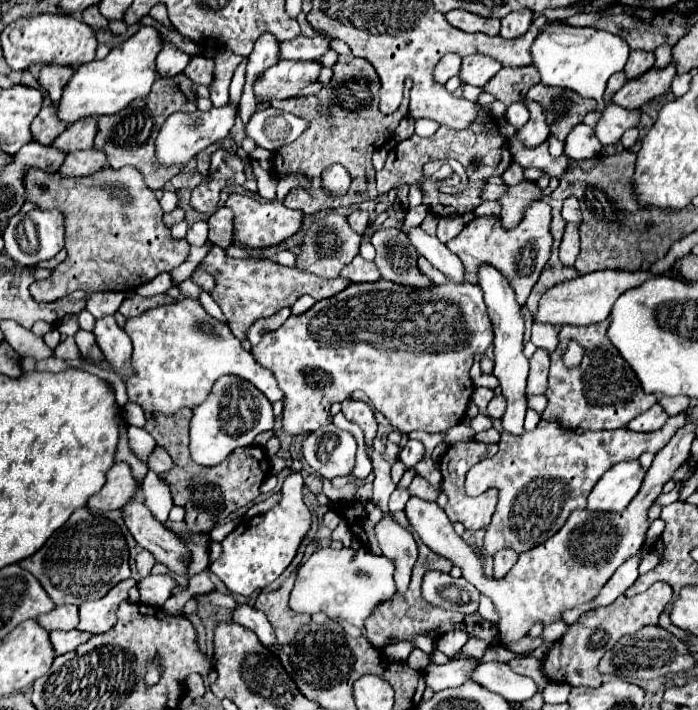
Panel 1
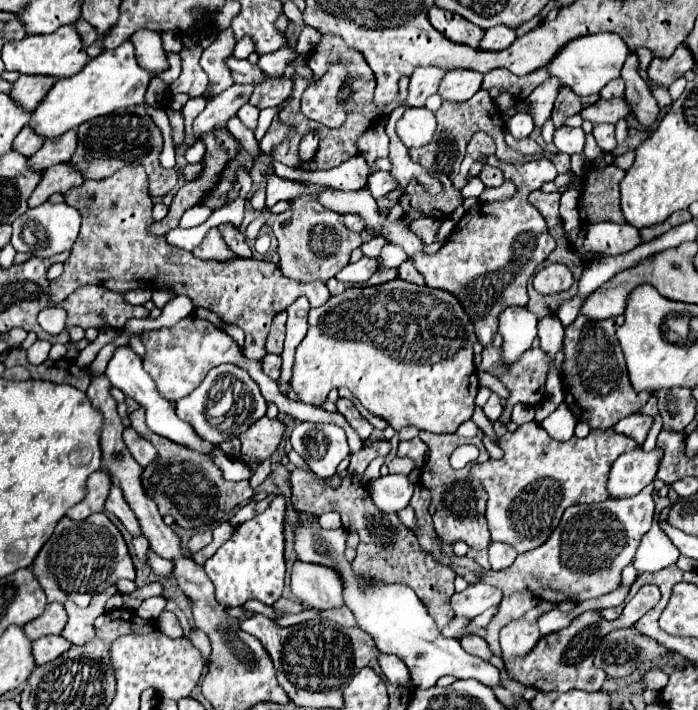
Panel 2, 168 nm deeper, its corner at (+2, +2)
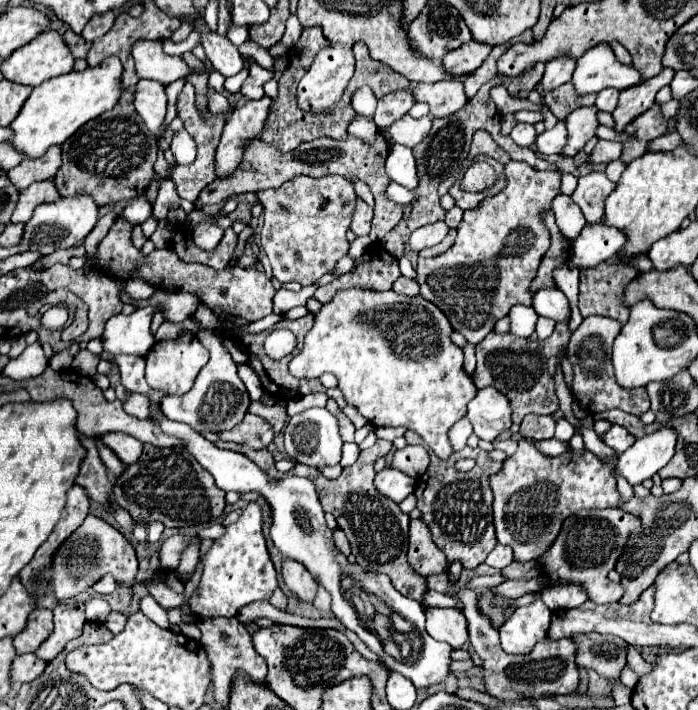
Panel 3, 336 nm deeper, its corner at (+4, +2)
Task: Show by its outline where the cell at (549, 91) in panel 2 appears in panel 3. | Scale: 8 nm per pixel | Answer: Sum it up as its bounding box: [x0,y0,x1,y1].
[542,56,576,90]

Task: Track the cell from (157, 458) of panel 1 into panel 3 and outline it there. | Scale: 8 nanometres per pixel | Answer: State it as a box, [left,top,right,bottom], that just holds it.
[100,432,144,466]

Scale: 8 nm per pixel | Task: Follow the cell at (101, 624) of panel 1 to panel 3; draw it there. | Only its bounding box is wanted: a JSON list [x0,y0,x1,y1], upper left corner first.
[34,602,86,662]

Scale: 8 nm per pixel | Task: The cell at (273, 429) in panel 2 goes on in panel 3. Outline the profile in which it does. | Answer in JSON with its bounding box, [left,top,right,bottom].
[218,414,274,450]

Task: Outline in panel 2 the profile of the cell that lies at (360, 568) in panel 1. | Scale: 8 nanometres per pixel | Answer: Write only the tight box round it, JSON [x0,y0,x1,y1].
[290,560,346,610]

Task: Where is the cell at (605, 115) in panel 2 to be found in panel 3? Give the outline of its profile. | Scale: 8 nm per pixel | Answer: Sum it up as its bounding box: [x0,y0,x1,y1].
[562,106,598,158]

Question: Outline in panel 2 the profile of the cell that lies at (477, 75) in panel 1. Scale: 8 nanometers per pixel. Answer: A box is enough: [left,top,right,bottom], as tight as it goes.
[440,68,482,102]

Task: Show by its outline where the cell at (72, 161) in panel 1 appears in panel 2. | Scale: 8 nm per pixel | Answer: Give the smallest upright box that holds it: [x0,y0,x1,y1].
[28,162,84,206]

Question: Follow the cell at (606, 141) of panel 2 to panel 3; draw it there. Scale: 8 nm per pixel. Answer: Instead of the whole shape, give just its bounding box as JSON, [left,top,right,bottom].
[588,140,622,164]

